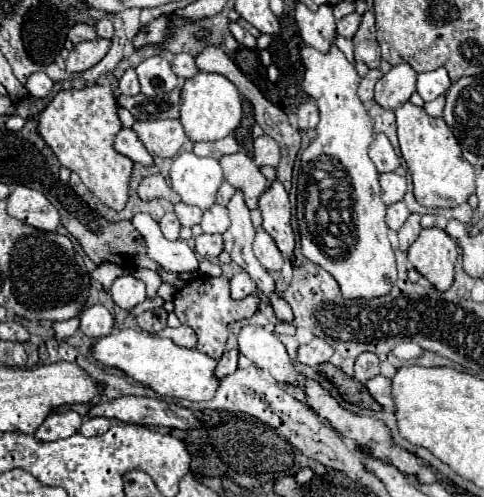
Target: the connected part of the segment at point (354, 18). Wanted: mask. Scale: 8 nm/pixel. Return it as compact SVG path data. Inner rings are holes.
M357 12L347 14L347 16L343 16L341 20L337 20L337 32L339 32L341 36L345 36L345 38L353 38L353 34L355 34L357 28L359 28L359 22L361 22L361 16L359 16Z

